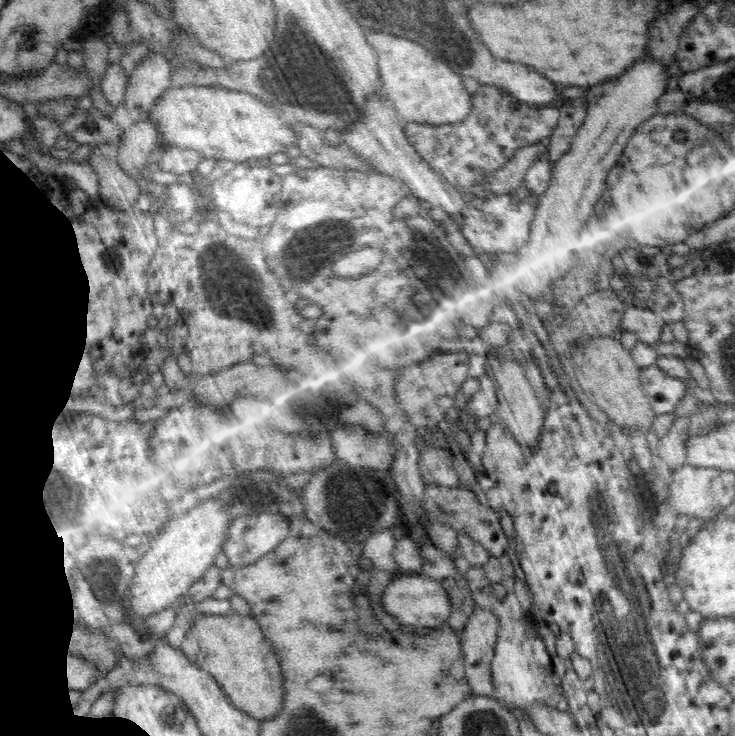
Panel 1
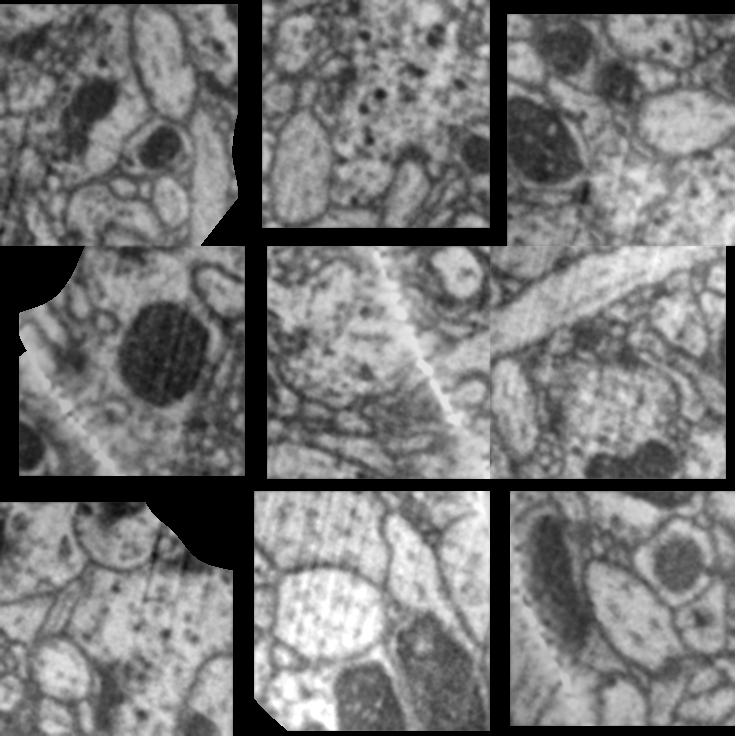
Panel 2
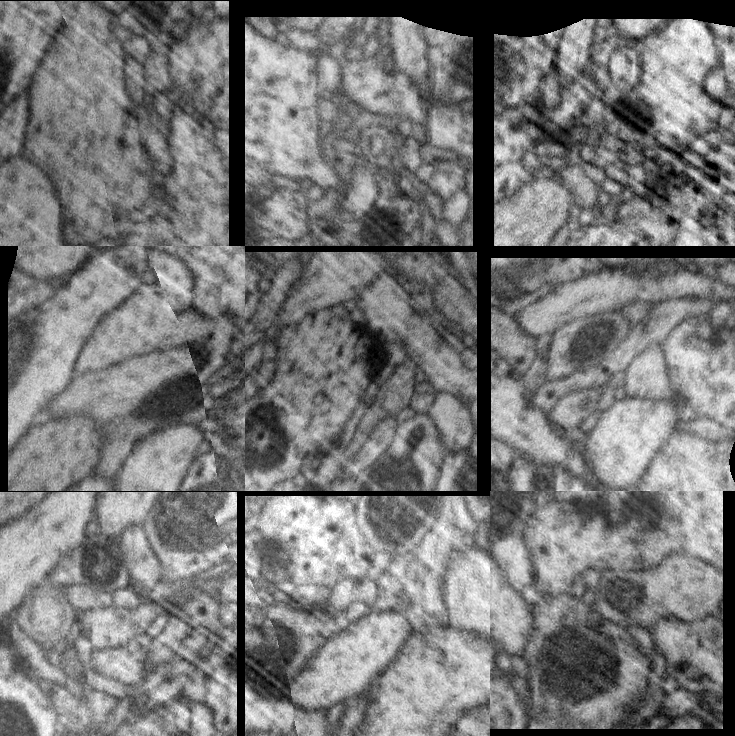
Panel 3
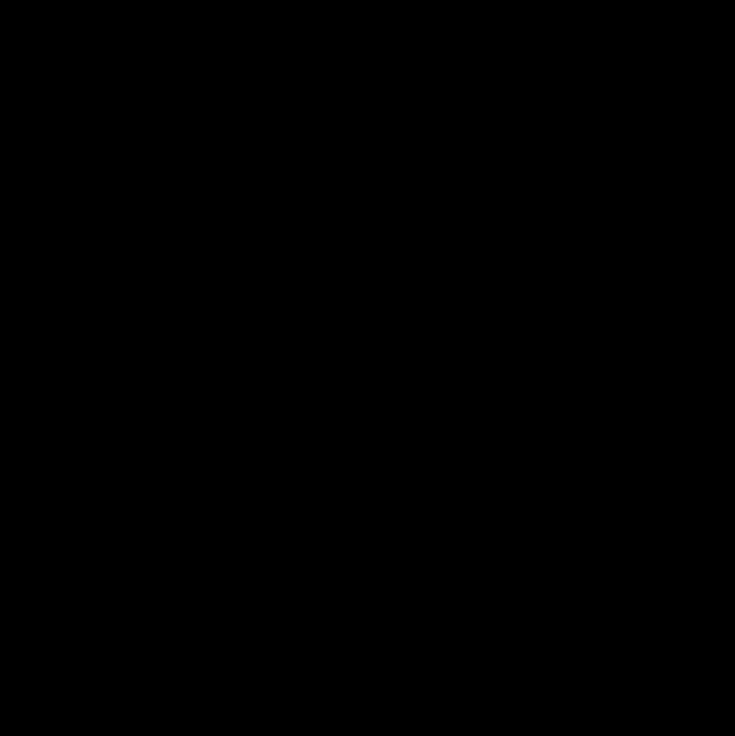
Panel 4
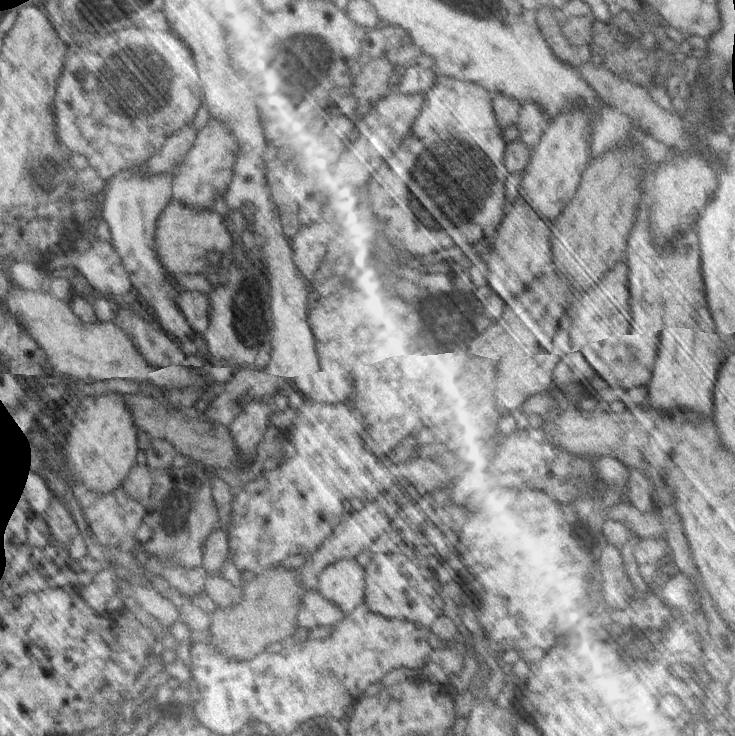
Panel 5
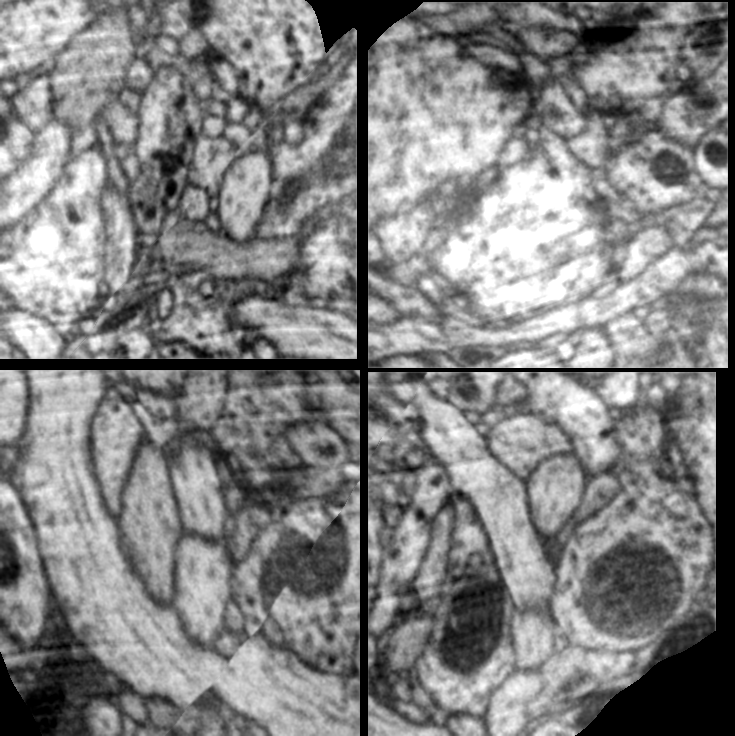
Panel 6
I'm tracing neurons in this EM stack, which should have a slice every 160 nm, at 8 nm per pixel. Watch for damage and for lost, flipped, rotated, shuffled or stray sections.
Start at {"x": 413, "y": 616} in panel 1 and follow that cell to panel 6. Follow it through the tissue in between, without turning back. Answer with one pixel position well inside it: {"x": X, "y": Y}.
{"x": 244, "y": 189}

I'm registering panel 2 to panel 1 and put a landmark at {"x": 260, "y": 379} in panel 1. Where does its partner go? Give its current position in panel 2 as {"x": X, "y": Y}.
{"x": 540, "y": 191}

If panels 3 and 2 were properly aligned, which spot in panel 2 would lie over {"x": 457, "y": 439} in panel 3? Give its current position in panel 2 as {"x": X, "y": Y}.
{"x": 515, "y": 53}

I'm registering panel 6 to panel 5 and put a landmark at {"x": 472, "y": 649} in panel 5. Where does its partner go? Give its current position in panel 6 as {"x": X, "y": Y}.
{"x": 572, "y": 149}

